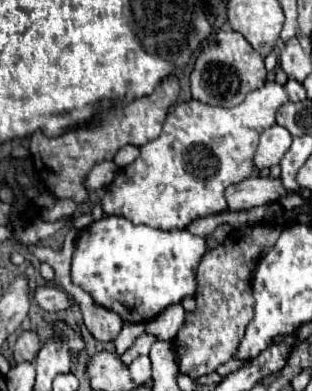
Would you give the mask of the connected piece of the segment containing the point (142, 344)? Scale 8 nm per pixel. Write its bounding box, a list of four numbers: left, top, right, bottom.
[121,335,155,367]

